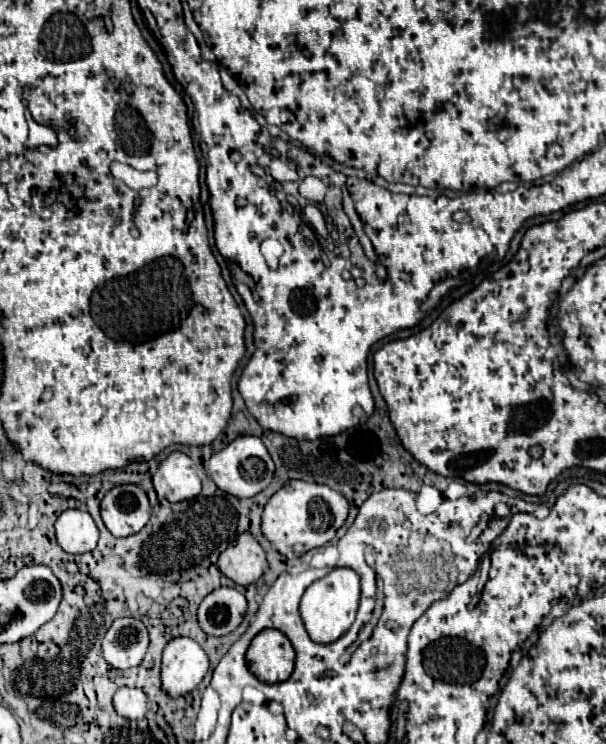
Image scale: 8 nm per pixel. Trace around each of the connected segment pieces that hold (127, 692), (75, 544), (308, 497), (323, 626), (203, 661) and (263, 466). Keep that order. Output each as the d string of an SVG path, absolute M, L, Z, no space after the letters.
M120 687L112 699L118 715L126 719L142 719L146 715L146 695L142 689Z
M66 509L56 521L58 545L68 553L92 551L98 543L98 527L90 513Z
M290 481L280 491L276 491L264 505L262 535L284 557L298 559L306 551L326 545L336 535L336 529L342 527L346 517L348 501L344 499L342 493L318 483Z
M338 567L330 571L326 577L312 583L300 601L300 615L310 639L320 645L328 645L340 639L354 623L358 611L358 599L360 599L360 579L352 569Z
M190 637L172 639L162 653L162 689L170 697L190 693L208 671L208 655Z
M242 435L242 437L236 437L232 443L228 443L222 451L214 453L208 461L206 471L218 489L222 489L234 497L254 497L260 491L264 491L268 487L268 483L272 481L274 461L260 437Z

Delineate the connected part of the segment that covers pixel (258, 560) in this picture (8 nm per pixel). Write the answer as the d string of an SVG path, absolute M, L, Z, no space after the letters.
M250 533L238 535L238 539L218 557L218 569L222 575L238 585L256 583L268 569L266 553Z

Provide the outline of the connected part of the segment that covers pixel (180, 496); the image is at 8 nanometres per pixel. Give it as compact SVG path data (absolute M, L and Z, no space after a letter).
M170 453L152 477L158 497L178 503L200 495L200 477L194 461L184 453Z

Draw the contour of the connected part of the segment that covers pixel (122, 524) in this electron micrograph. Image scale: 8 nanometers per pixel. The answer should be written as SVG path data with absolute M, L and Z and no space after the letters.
M118 485L102 499L102 521L114 537L138 533L150 519L148 495L136 485Z

